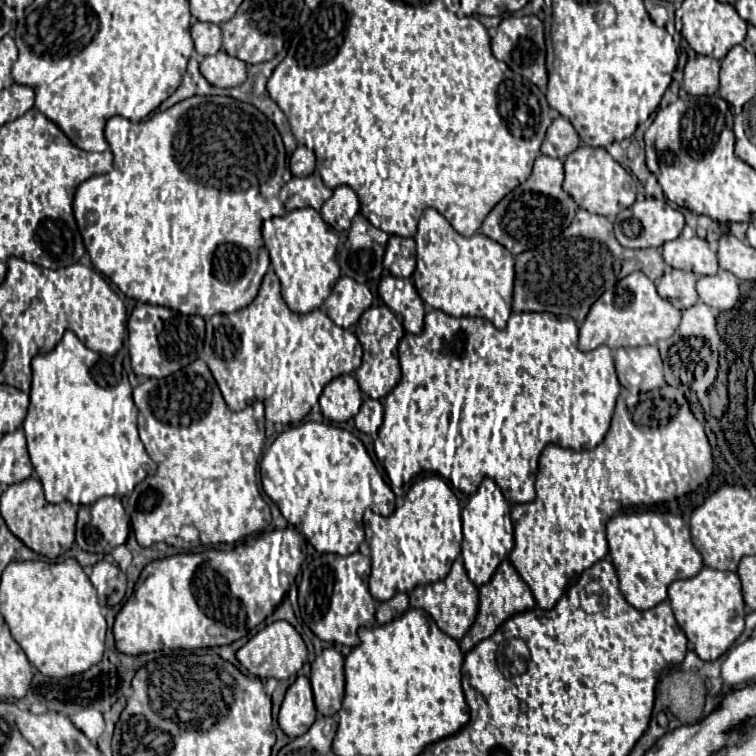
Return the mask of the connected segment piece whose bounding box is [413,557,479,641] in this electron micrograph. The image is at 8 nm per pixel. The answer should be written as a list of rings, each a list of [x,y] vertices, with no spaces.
[[[461,557],[455,559],[449,575],[443,581],[421,585],[413,591],[413,607],[425,609],[435,619],[437,627],[457,641],[461,641],[461,637],[471,629],[477,617],[477,605],[479,605],[479,591],[477,591],[477,585],[469,581]]]

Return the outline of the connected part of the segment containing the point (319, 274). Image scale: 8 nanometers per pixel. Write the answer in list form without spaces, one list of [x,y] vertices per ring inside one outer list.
[[[295,209],[283,217],[273,217],[263,223],[263,241],[271,255],[271,267],[281,281],[281,295],[293,313],[309,313],[323,305],[341,271],[337,262],[337,247],[341,235],[327,225],[315,209]]]

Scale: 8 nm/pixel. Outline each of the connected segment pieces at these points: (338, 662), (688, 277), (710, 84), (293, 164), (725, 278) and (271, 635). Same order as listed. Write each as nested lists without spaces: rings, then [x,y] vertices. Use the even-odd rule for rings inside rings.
[[[333,647],[323,649],[323,653],[311,665],[311,687],[315,697],[315,707],[321,715],[333,717],[341,709],[345,695],[345,671],[343,655]]]
[[[677,269],[667,271],[667,275],[655,281],[655,285],[657,285],[657,293],[667,301],[671,301],[671,305],[681,311],[697,303],[697,293],[693,287],[695,275],[689,271],[677,271]]]
[[[695,55],[685,65],[683,89],[689,95],[715,95],[719,89],[719,61],[705,55]]]
[[[299,145],[289,159],[289,169],[295,177],[307,177],[315,171],[315,153],[305,145]]]
[[[719,271],[711,277],[701,277],[697,281],[697,293],[703,303],[715,307],[717,311],[729,311],[739,301],[737,277],[729,271]]]
[[[275,621],[271,625],[267,625],[265,629],[261,629],[255,637],[251,637],[239,651],[237,651],[237,659],[239,663],[255,677],[259,679],[289,679],[293,677],[303,663],[307,661],[307,647],[301,639],[301,635],[287,623],[287,621]]]

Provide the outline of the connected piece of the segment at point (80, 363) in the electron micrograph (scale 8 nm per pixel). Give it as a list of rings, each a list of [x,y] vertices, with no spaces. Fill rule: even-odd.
[[[67,331],[63,335],[63,339],[59,341],[59,345],[49,351],[49,353],[43,353],[43,355],[35,355],[33,357],[33,383],[31,383],[31,389],[29,392],[30,404],[29,415],[23,423],[23,431],[25,437],[27,437],[27,447],[29,447],[29,455],[31,455],[31,463],[35,467],[35,473],[45,489],[45,497],[49,503],[61,503],[61,501],[71,501],[73,505],[91,505],[93,501],[101,499],[101,497],[107,497],[107,495],[115,495],[115,497],[121,497],[121,495],[127,495],[135,489],[137,483],[141,483],[147,476],[153,475],[156,472],[157,465],[154,461],[151,461],[151,457],[147,455],[141,439],[139,439],[139,432],[137,427],[138,410],[135,407],[133,397],[131,397],[131,385],[129,385],[129,379],[127,379],[127,373],[123,369],[123,365],[111,357],[111,355],[101,355],[101,353],[95,353],[91,349],[87,349],[77,337],[75,333]]]

